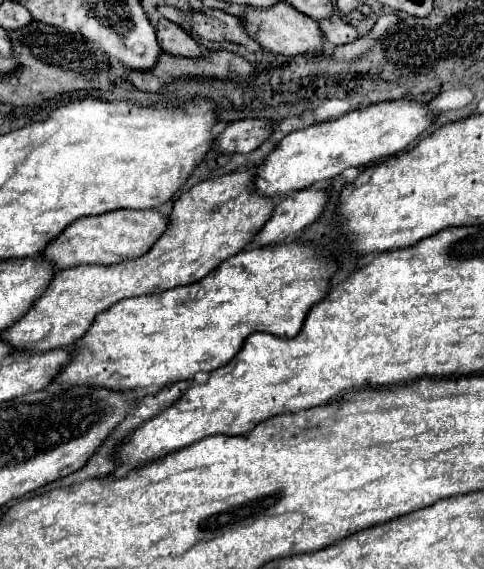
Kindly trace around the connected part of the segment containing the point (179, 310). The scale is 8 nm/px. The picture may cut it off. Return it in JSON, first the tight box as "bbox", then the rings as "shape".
{"bbox":[55,243,337,391],"shape":[[[285,243],[285,245],[265,245],[265,247],[249,247],[249,249],[243,249],[239,251],[237,255],[225,259],[213,273],[209,273],[207,277],[203,277],[199,283],[193,283],[193,285],[183,285],[183,287],[173,287],[173,289],[167,289],[167,291],[161,291],[161,293],[151,293],[151,295],[139,295],[139,297],[131,297],[131,299],[123,299],[119,303],[115,303],[111,309],[107,309],[105,313],[97,315],[95,323],[91,325],[91,329],[77,341],[73,343],[75,347],[75,353],[73,353],[73,359],[71,363],[65,367],[65,371],[61,371],[57,377],[55,377],[55,383],[69,383],[69,385],[91,385],[91,387],[107,387],[107,389],[115,389],[115,391],[135,391],[135,389],[147,389],[147,387],[161,387],[165,383],[177,383],[177,381],[183,381],[183,379],[191,379],[197,371],[215,371],[223,365],[227,365],[235,355],[237,351],[241,349],[241,345],[245,343],[247,335],[249,333],[271,333],[271,335],[277,335],[277,337],[295,337],[301,327],[303,327],[303,321],[309,313],[309,309],[319,303],[321,299],[325,299],[325,295],[329,293],[329,281],[333,279],[333,275],[337,273],[337,261],[333,255],[327,255],[323,249],[315,247],[313,243]]]}

